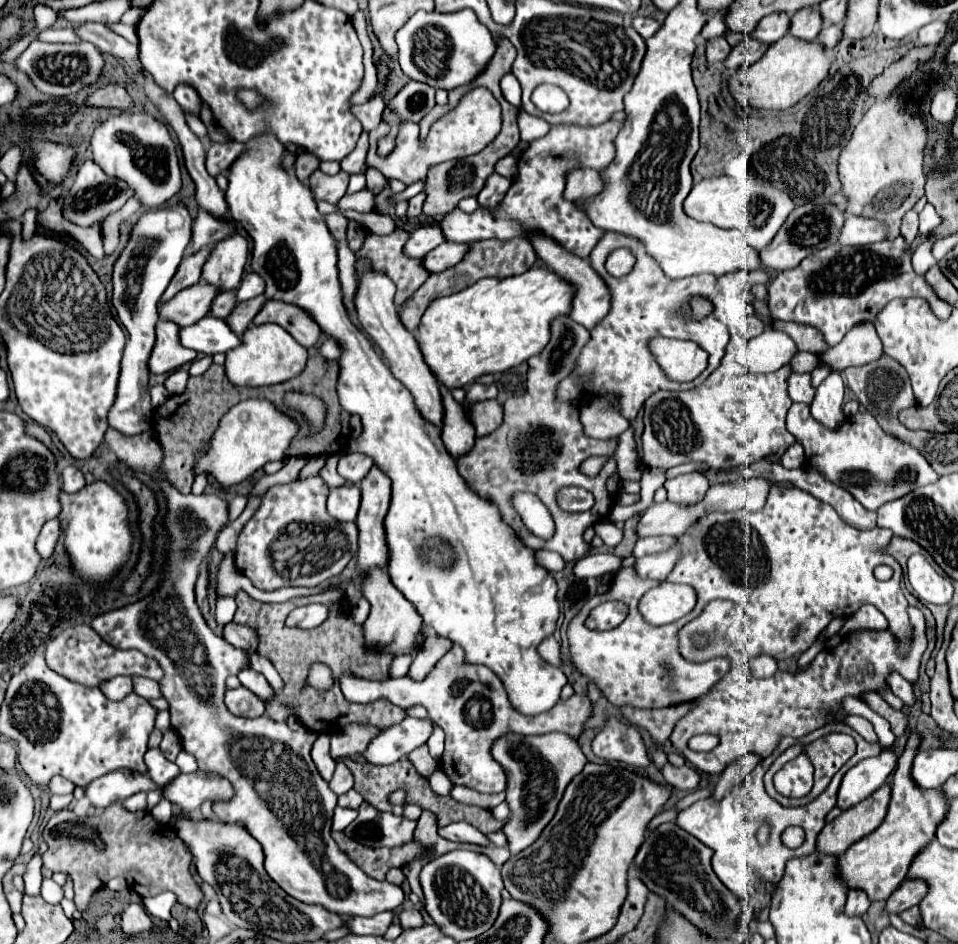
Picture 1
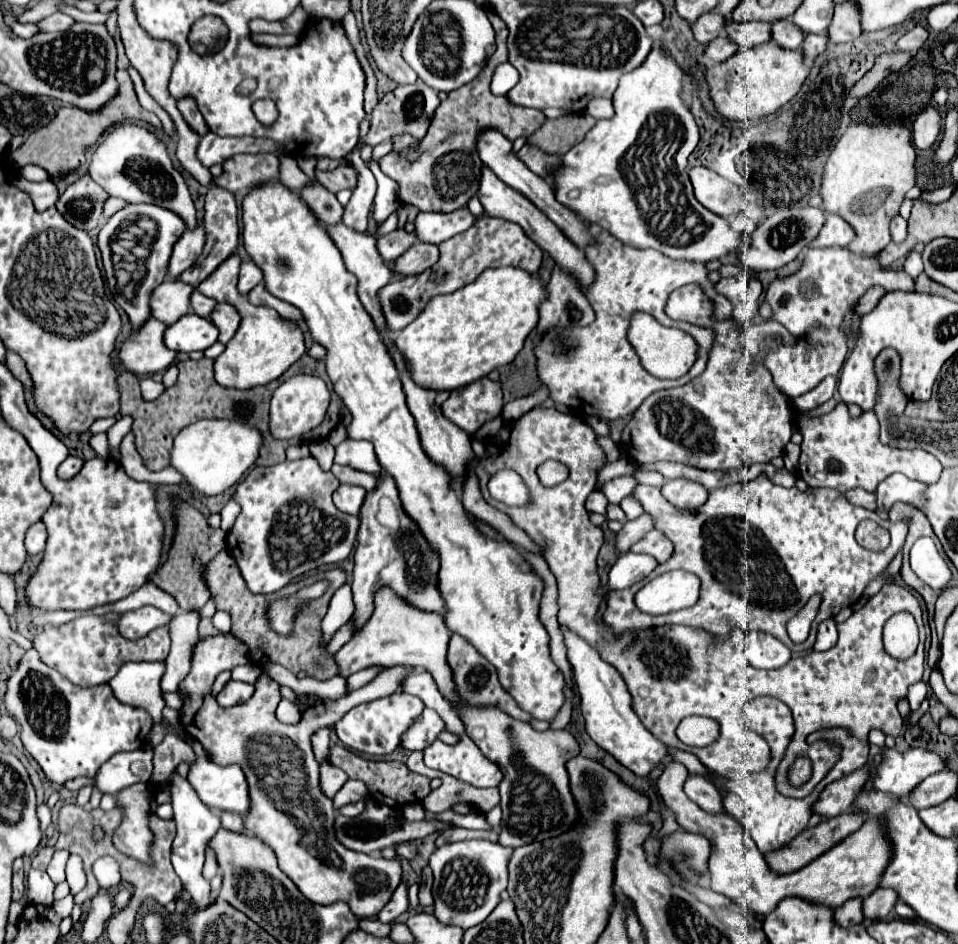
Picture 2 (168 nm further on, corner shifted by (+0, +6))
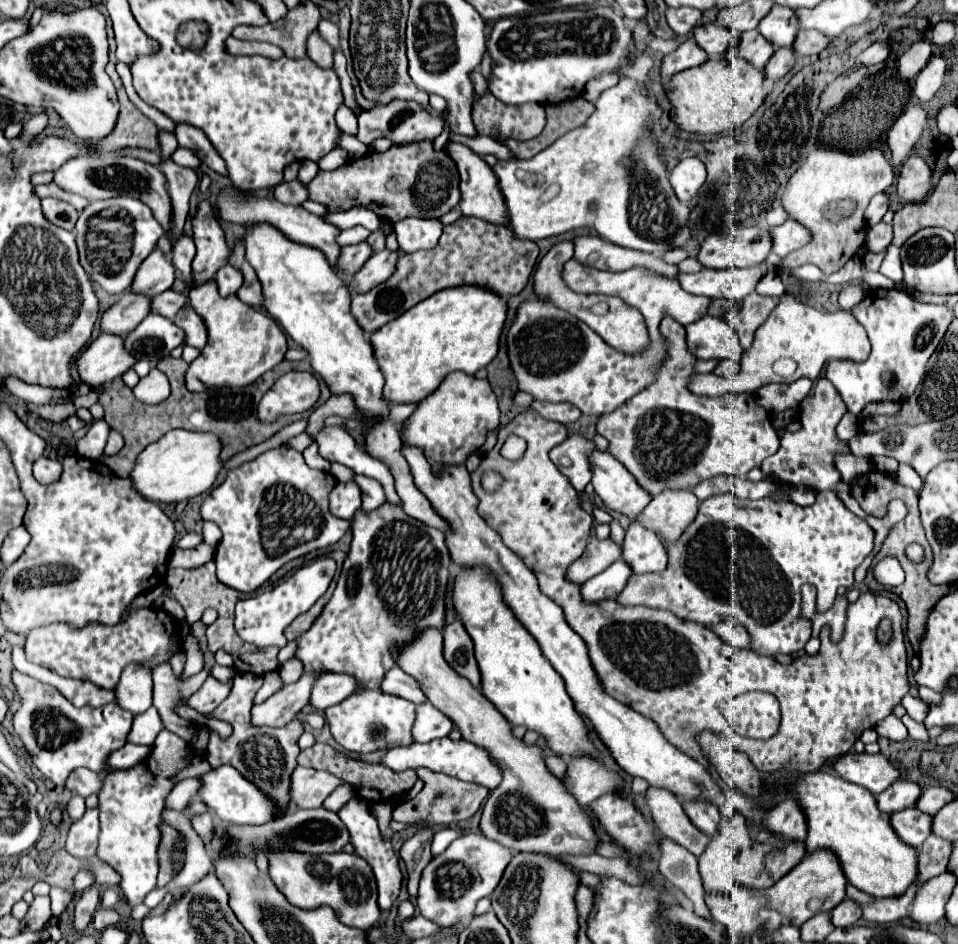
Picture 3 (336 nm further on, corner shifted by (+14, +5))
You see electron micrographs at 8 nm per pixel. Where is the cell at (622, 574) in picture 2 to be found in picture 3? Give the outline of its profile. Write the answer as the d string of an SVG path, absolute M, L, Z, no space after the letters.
M624 560L612 562L604 572L596 574L592 580L582 584L582 600L588 604L596 604L602 600L616 598L618 592L624 588L628 582L632 570L624 564Z

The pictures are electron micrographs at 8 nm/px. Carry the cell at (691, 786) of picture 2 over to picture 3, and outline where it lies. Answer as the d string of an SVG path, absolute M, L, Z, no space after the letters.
M682 804L686 816L690 818L690 822L706 836L714 836L718 832L718 826L720 826L720 812L716 812L716 806L712 804Z

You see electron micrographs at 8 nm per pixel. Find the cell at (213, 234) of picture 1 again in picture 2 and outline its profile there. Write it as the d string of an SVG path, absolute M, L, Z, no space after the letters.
M200 223L192 231L186 231L182 239L178 239L178 243L174 245L172 259L170 259L170 275L176 277L188 267L192 267L198 255L202 253L202 249L204 249L204 223Z

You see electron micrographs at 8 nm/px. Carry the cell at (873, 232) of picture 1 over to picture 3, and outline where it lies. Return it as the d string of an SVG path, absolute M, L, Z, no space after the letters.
M786 220L780 226L770 226L768 232L772 238L772 252L778 254L780 258L792 250L802 248L808 242L808 230L800 228L800 224L792 220Z

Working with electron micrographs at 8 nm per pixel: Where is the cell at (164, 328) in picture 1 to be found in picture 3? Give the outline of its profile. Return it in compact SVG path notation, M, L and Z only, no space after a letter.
M100 334L90 346L76 358L80 380L90 388L110 384L136 364L134 356L124 352L124 340L120 336Z

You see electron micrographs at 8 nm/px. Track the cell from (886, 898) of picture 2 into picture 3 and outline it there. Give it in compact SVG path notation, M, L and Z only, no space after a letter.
M842 900L832 912L830 912L830 920L836 928L848 928L854 926L860 920L860 906L854 900Z

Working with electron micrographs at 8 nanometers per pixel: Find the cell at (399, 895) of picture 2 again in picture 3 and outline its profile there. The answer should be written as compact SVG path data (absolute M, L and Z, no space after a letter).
M360 796L350 798L348 804L338 812L338 816L340 816L340 820L344 822L344 826L350 832L350 844L354 846L354 854L358 854L360 858L364 858L370 864L370 868L372 868L372 872L376 876L376 882L378 882L378 904L380 904L380 908L382 910L388 910L392 906L392 902L398 898L400 886L402 886L400 862L398 862L396 852L392 850L390 840L382 838L376 818L372 816L368 804Z

